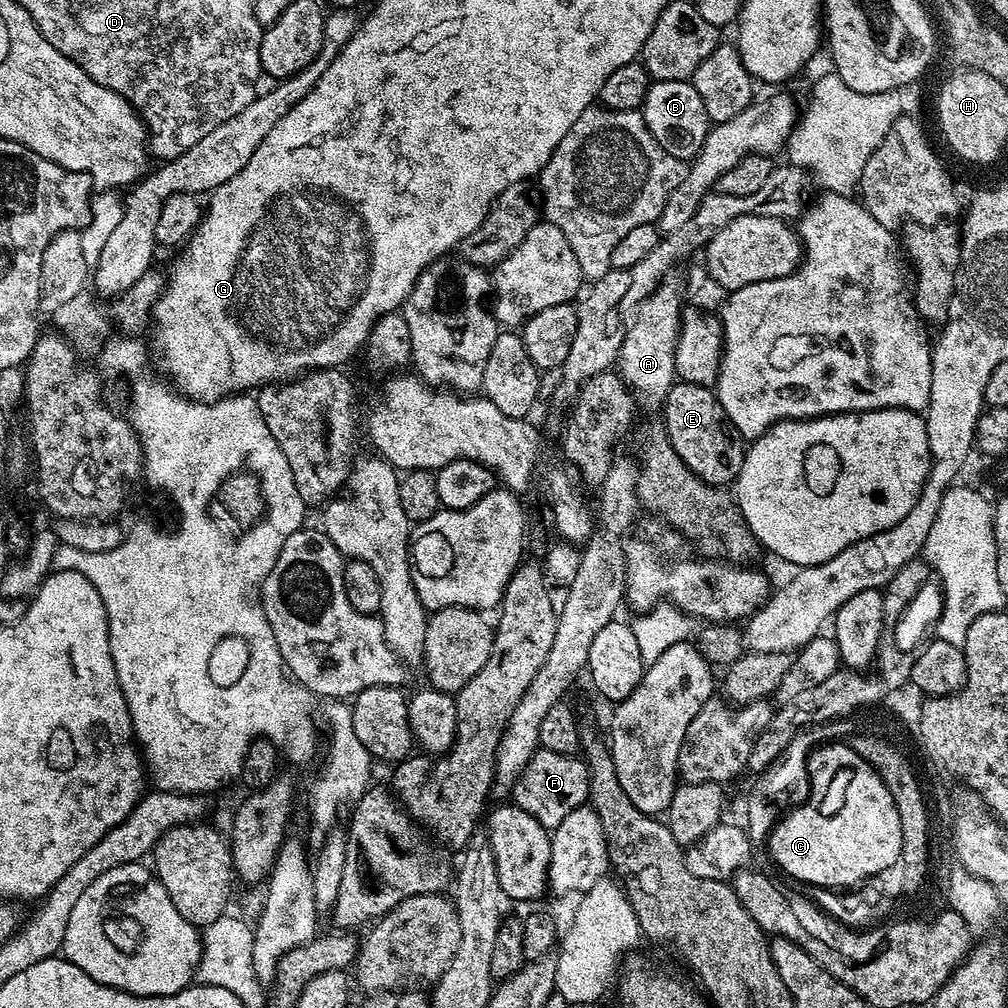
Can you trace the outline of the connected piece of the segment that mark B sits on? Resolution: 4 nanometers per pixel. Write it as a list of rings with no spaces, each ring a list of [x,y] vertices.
[[[657,80],[649,83],[642,111],[650,134],[658,146],[666,150],[666,154],[691,162],[700,153],[702,142],[706,142],[710,121],[706,106],[702,106],[702,98],[698,95],[698,90],[694,90],[691,80]]]

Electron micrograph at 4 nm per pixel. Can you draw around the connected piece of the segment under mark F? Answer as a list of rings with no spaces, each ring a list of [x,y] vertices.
[[[540,748],[526,762],[516,785],[510,789],[510,796],[517,808],[526,810],[530,818],[551,830],[559,826],[570,810],[581,807],[588,800],[588,777],[588,766],[583,759]]]

